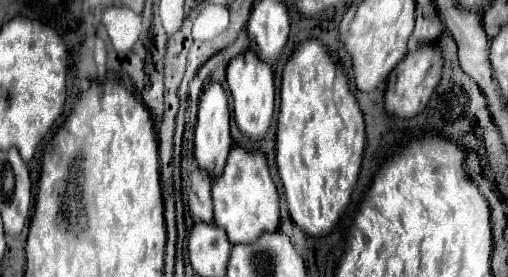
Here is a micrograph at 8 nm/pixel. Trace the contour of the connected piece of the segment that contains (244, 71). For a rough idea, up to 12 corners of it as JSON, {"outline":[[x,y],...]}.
{"outline":[[247,50],[227,64],[233,116],[265,136],[275,102],[271,66]]}

